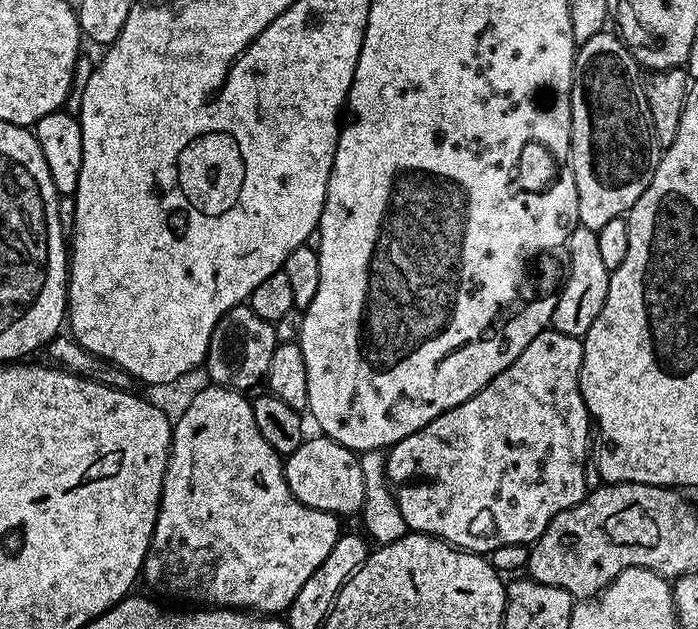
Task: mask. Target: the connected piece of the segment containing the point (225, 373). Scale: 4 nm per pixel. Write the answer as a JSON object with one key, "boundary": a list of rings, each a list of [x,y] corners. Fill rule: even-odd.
{"boundary":[[[238,304],[214,326],[210,334],[210,346],[206,369],[213,385],[217,388],[233,388],[236,392],[247,393],[256,383],[263,381],[270,370],[270,358],[274,358],[274,350],[278,337],[273,321],[258,318],[254,310],[247,304]]]}

